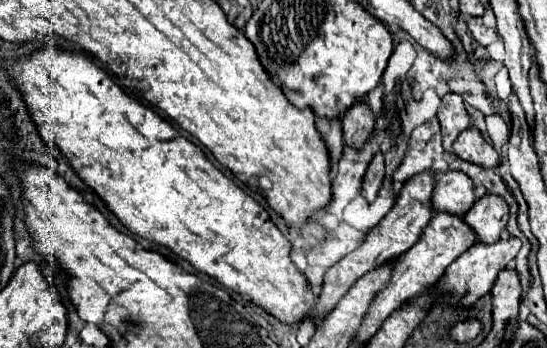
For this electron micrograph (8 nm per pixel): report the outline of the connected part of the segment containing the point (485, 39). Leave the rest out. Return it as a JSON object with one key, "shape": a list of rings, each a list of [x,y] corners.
{"shape":[[[469,18],[467,26],[469,26],[469,32],[473,34],[473,38],[475,38],[481,46],[489,46],[491,42],[497,40],[497,32],[495,32],[493,28],[487,28],[481,18]]]}

